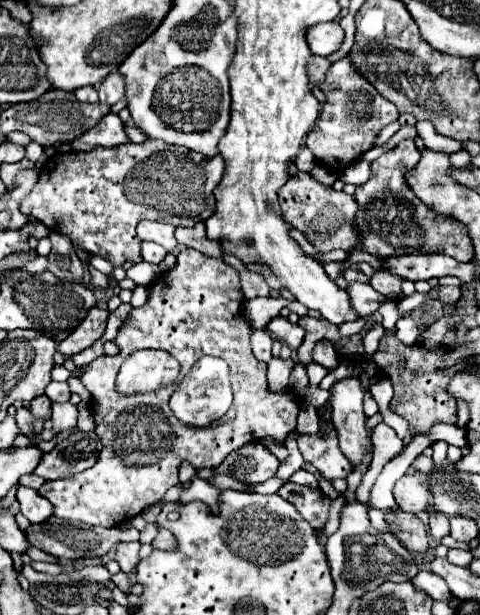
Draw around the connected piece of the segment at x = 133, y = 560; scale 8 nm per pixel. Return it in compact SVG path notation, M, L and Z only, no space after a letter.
M134 541L134 543L120 543L118 549L116 549L116 561L122 569L122 573L128 575L128 579L134 583L134 571L136 571L136 565L140 561L138 557L138 549L140 549L140 541Z

